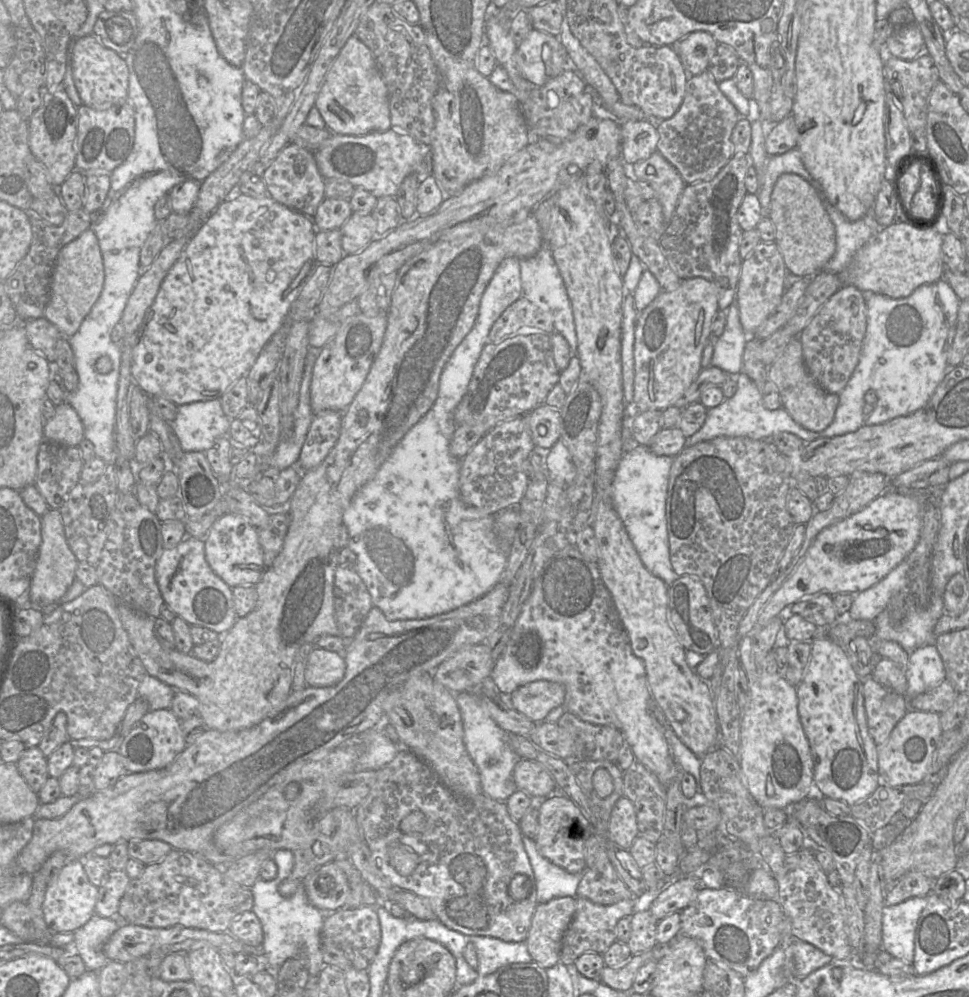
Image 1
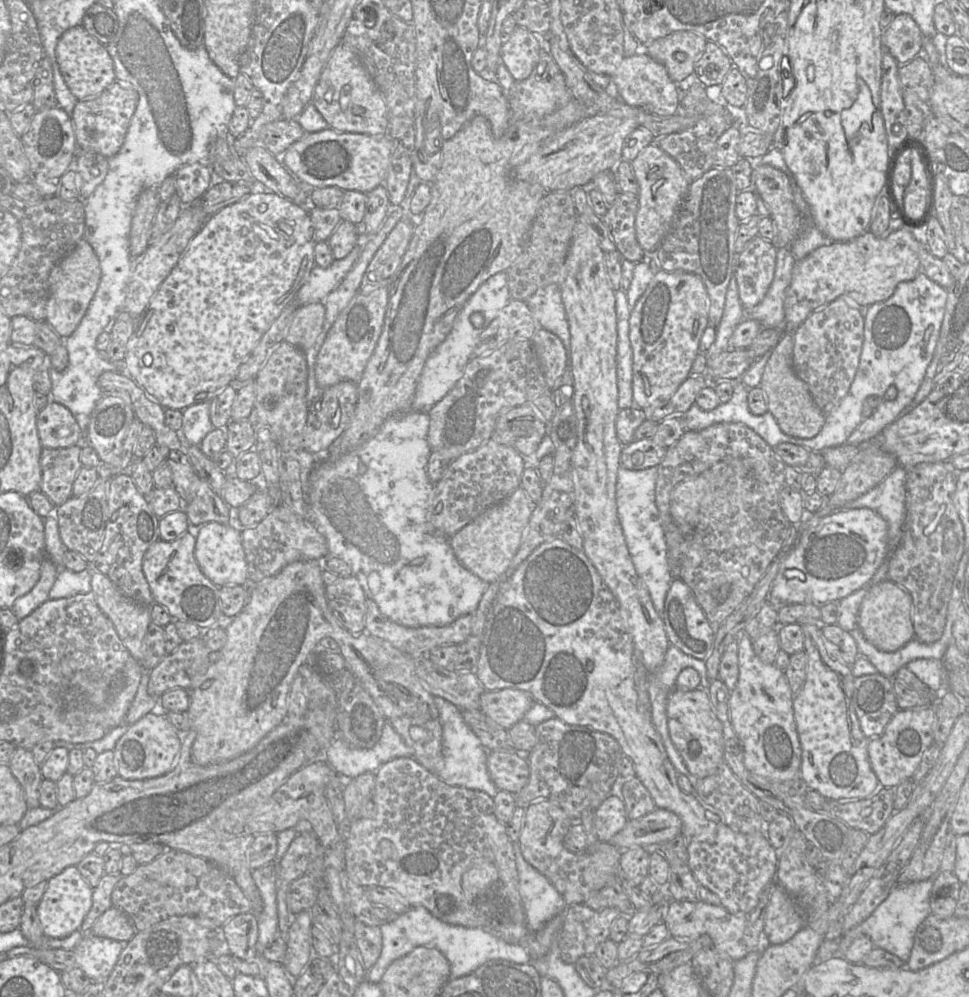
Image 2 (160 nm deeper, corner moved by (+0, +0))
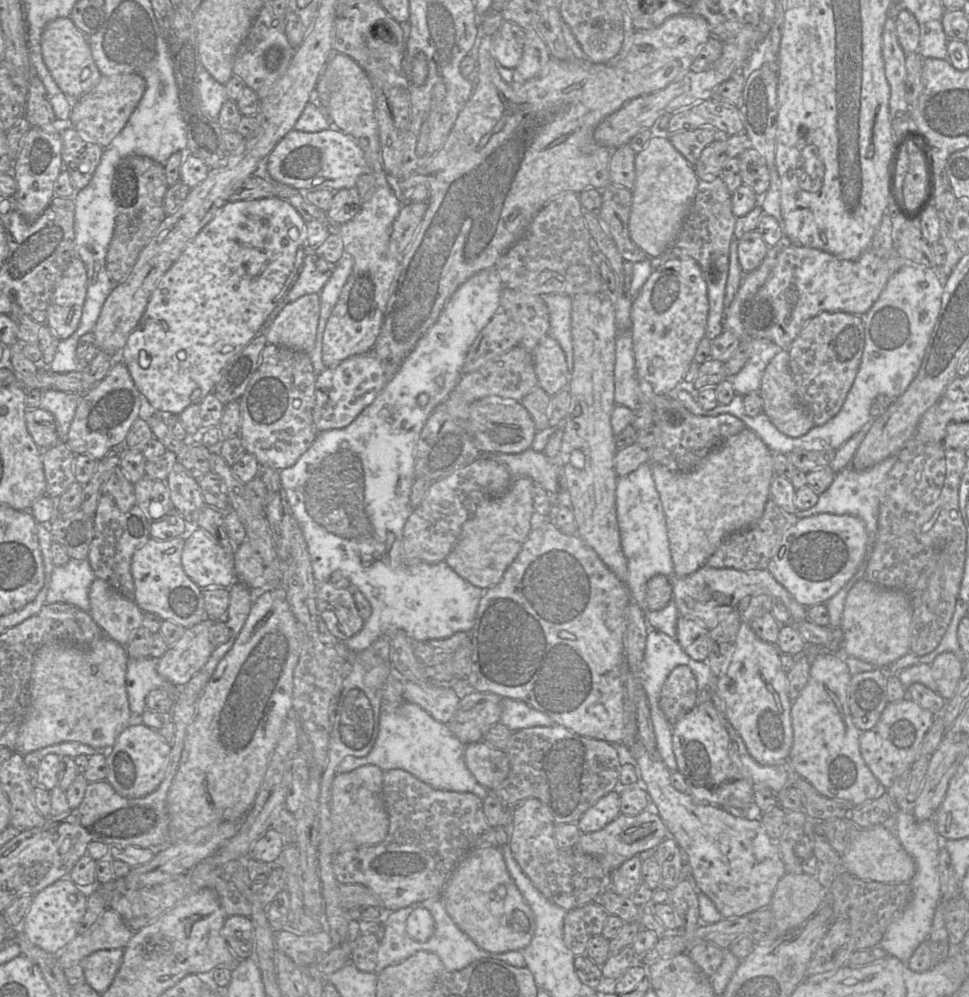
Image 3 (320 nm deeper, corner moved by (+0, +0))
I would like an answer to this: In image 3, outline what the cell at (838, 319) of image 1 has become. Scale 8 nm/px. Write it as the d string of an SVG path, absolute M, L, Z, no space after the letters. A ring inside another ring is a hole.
M822 312L812 318L792 342L789 367L801 404L808 410L814 426L822 426L841 409L858 372L865 345L864 322L861 316L845 312Z

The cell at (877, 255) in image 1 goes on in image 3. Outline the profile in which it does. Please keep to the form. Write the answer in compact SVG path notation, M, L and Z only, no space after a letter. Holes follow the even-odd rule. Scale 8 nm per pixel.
M783 244L765 283L742 307L741 323L749 336L770 340L781 349L789 350L802 328L822 312L864 316L877 301L889 278L907 262L910 261L903 259L895 251L891 255L877 255L867 250L857 260L846 260L819 249Z

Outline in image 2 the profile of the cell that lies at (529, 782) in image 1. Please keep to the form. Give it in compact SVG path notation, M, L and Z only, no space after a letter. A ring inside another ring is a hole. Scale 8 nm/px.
M515 750L488 751L489 776L499 790L516 794L527 784L530 775L528 753Z

